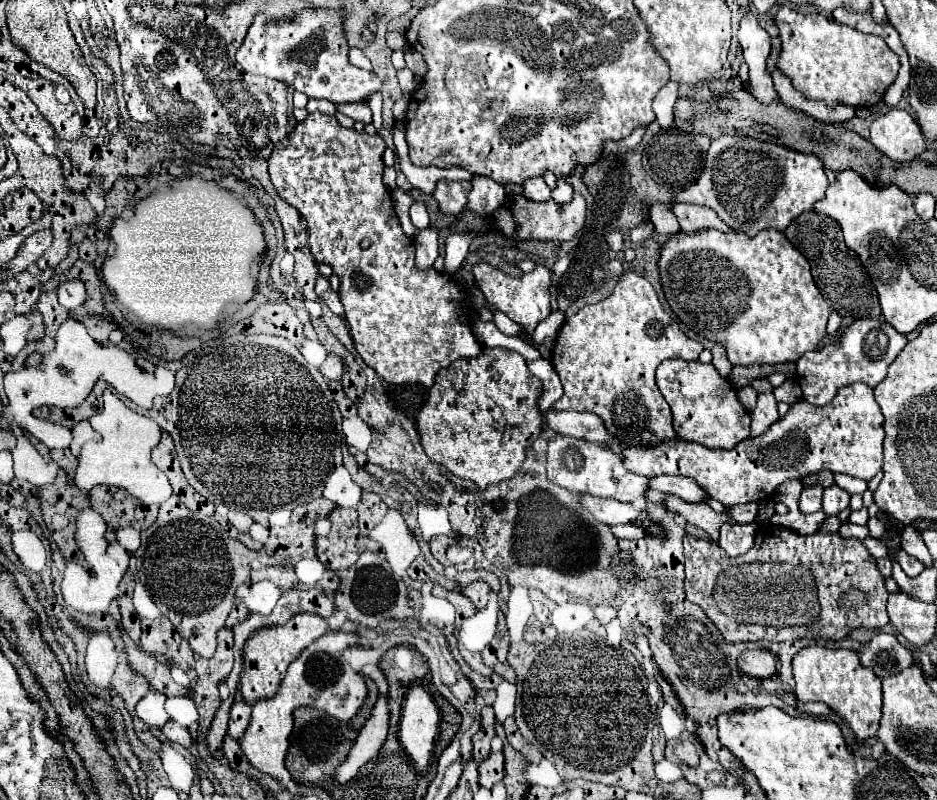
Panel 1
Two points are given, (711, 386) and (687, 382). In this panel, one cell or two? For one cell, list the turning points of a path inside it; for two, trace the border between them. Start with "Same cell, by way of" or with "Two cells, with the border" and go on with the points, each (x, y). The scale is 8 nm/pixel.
Same cell, by way of (699, 385)

